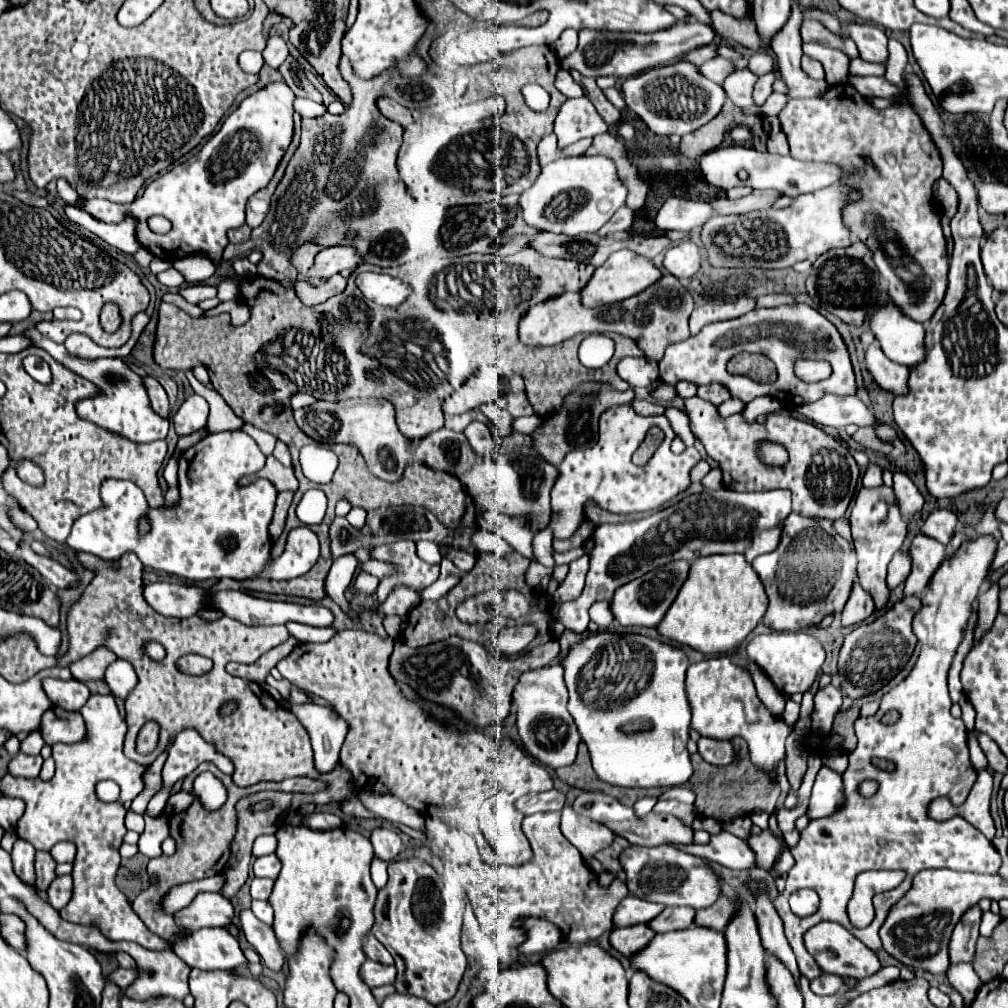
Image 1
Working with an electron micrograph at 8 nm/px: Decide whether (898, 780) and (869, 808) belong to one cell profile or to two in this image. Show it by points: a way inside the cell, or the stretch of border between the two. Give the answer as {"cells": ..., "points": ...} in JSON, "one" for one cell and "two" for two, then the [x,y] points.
{"cells":"one","points":[[887,794]]}

